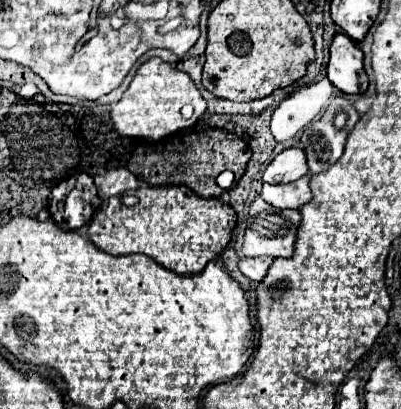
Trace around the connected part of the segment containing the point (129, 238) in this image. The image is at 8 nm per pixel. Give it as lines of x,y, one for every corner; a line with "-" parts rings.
140,185
138,189
124,191
122,195
110,197
100,205
100,209
96,211
96,215
88,225
88,237
96,247
100,247
110,255
144,253
178,275
198,275
200,271
204,271
208,261
222,255
222,251
228,247
234,227
236,227
236,211
220,197
204,199
194,195
194,191
182,185
178,187

